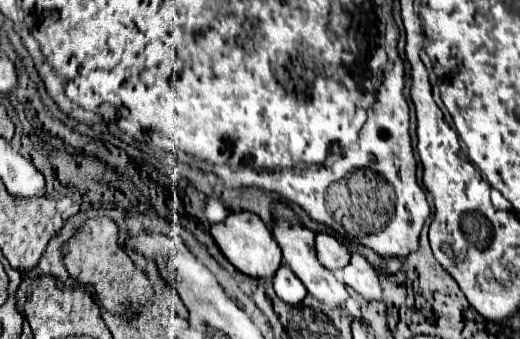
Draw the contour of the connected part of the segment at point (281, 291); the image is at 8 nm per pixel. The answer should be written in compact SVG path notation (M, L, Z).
M281 266L273 278L273 286L277 296L287 302L287 304L297 304L301 302L309 292L305 290L303 282L293 274L293 270L289 270L289 266Z

